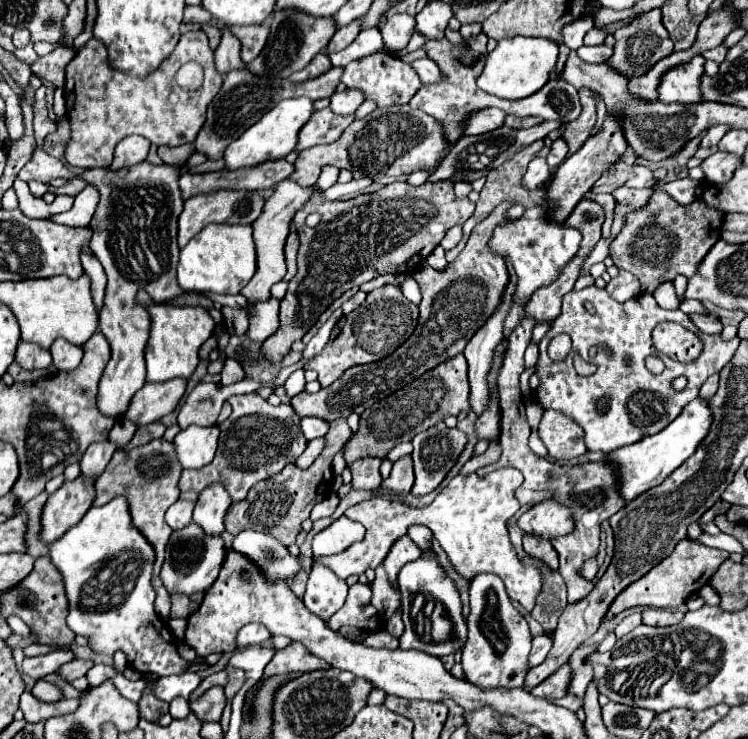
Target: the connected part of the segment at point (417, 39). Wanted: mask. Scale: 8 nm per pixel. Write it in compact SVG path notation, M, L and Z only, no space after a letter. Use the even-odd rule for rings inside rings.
M415 32L415 34L413 34L413 38L411 38L411 42L407 44L407 48L403 48L401 52L391 52L391 56L395 56L395 58L403 58L403 56L407 56L409 52L413 52L413 50L421 48L421 46L425 44L425 40L427 40L427 38L423 38L419 32Z

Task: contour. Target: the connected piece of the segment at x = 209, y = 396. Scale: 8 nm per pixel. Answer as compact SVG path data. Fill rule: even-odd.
M248 377L233 386L221 386L221 384L207 384L201 382L195 386L195 390L187 396L185 404L179 410L177 424L181 430L185 430L191 424L197 426L215 426L217 416L221 412L221 406L227 398L237 394L247 394L262 388L259 382L249 380Z

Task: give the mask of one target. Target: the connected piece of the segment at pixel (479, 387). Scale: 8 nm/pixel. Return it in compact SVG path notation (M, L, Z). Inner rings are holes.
M509 268L511 280L509 286L503 294L503 302L497 308L497 312L475 332L475 336L469 340L465 346L463 354L469 362L469 384L471 384L471 408L475 414L481 414L485 410L485 396L487 396L487 386L485 386L485 376L491 366L491 356L493 348L501 342L503 338L503 320L511 308L511 294L515 290L515 276Z

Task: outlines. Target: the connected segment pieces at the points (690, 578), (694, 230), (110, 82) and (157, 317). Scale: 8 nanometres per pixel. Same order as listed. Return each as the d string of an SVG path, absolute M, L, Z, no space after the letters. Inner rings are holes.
M681 540L673 554L669 554L663 562L659 562L655 568L651 568L645 578L635 580L633 584L629 584L629 588L625 588L621 592L621 596L617 596L613 600L613 604L609 606L605 620L615 618L619 612L635 608L635 606L657 606L657 608L679 608L681 604L685 604L685 600L689 596L693 596L697 590L703 588L705 580L709 582L711 576L717 572L717 568L729 558L729 552L725 550L717 550L711 546L705 546L701 542L695 540Z
M653 192L645 206L627 214L621 232L609 246L609 254L615 266L633 272L641 280L641 294L653 294L665 280L671 282L679 274L687 278L695 274L697 264L719 240L721 222L723 214L699 198L681 206L665 192Z
M203 30L187 32L181 36L177 48L163 60L157 72L147 78L131 78L123 72L109 70L107 50L103 42L91 38L67 66L67 116L71 120L71 140L65 158L71 166L81 168L107 168L113 160L115 146L131 134L145 136L151 144L181 146L197 138L205 122L205 110L221 88L221 74L213 64L213 50L209 48ZM185 62L199 62L205 70L205 84L197 92L181 92L175 84L175 72Z
M153 304L147 308L151 318L151 334L145 346L145 360L147 360L147 382L167 382L171 378L185 378L189 380L195 372L199 358L199 346L213 336L215 322L201 306L169 306L169 304Z

